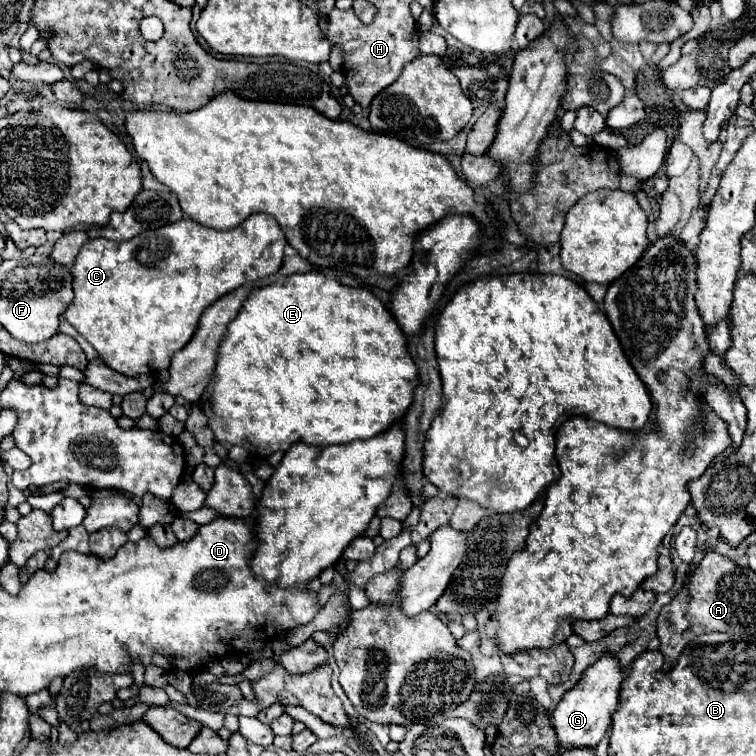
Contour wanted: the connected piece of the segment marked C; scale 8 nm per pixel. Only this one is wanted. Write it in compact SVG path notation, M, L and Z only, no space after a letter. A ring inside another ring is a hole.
M252 214L234 230L222 232L182 218L158 230L144 232L128 242L106 238L88 240L74 264L74 302L66 308L64 318L96 348L100 358L124 376L158 372L170 366L174 352L182 350L198 328L204 310L220 296L230 294L242 284L276 274L284 260L286 234L268 214Z

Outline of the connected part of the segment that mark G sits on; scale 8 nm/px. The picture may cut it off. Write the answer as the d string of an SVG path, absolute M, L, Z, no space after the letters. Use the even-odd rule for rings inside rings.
M606 654L596 664L592 664L584 678L562 696L556 710L550 714L550 722L558 734L560 748L594 748L610 728L610 716L618 706L618 692L624 680L622 668L616 656Z

